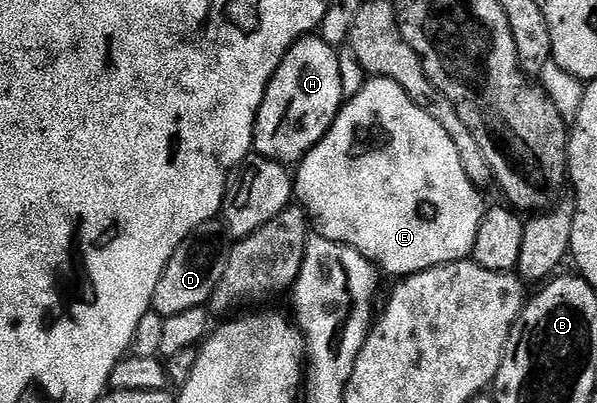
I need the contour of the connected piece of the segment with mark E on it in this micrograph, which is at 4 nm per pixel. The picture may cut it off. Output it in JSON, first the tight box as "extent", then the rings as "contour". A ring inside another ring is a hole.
{"extent":[293,77,485,275],"contour":[[[368,77],[361,92],[357,92],[357,96],[344,101],[329,132],[303,157],[303,161],[298,163],[293,181],[295,184],[294,197],[307,211],[314,233],[361,252],[361,256],[365,256],[375,263],[384,275],[420,274],[422,270],[428,270],[434,266],[444,266],[450,262],[462,262],[470,259],[471,249],[477,240],[477,228],[481,228],[481,220],[485,213],[483,198],[479,195],[482,194],[480,187],[474,186],[469,180],[469,176],[465,176],[465,168],[461,168],[461,156],[457,156],[457,148],[453,148],[453,140],[449,140],[449,132],[445,132],[445,128],[441,128],[441,124],[437,124],[437,120],[433,120],[433,116],[429,116],[429,112],[422,110],[405,92],[405,88],[401,88],[401,84],[397,84],[391,78]]]}

